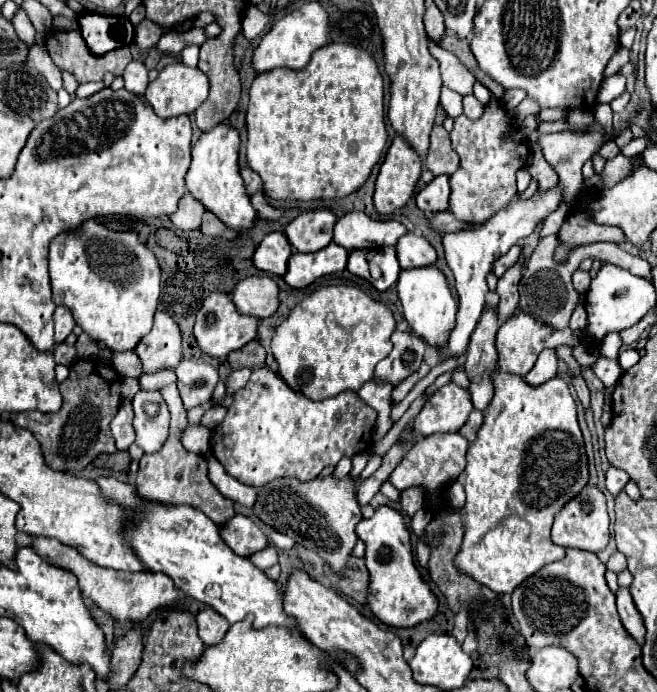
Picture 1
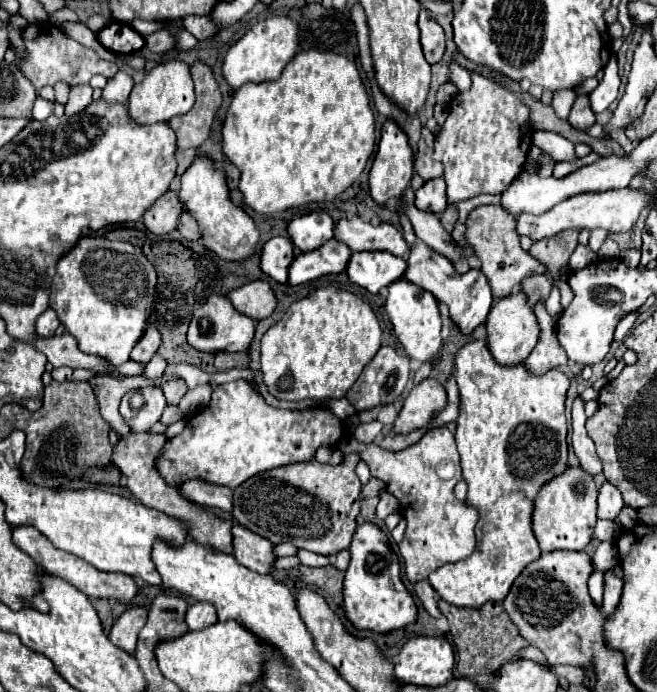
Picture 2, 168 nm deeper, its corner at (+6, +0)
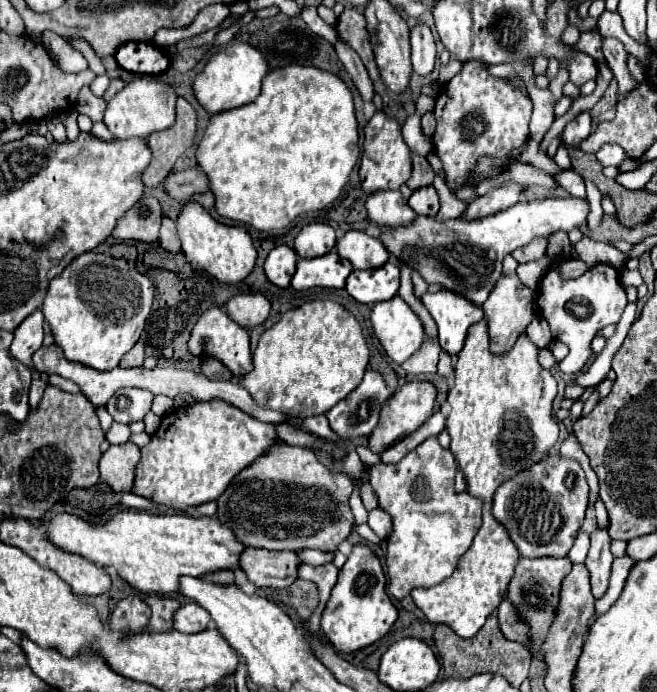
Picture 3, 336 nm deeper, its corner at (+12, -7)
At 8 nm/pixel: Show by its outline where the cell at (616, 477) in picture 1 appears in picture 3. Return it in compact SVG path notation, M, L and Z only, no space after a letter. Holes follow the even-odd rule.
M596 530L590 534L590 552L586 558L586 566L592 574L592 594L594 598L602 598L608 590L610 566L614 556L610 554L610 536L608 530Z

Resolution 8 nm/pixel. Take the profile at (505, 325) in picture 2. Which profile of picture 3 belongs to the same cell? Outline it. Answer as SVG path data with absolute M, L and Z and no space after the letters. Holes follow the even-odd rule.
M516 274L502 276L488 300L484 302L484 312L488 316L488 328L490 328L490 346L494 354L502 354L512 348L516 338L526 330L526 326L536 318L536 302L534 302L534 290L524 286Z

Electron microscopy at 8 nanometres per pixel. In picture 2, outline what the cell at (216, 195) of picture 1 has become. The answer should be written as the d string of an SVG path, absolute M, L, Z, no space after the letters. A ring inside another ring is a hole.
M196 155L192 165L180 177L180 201L188 213L192 213L202 229L202 243L226 261L240 261L254 253L258 243L258 229L252 217L230 199L230 189L226 187L226 175L214 167L208 155Z

